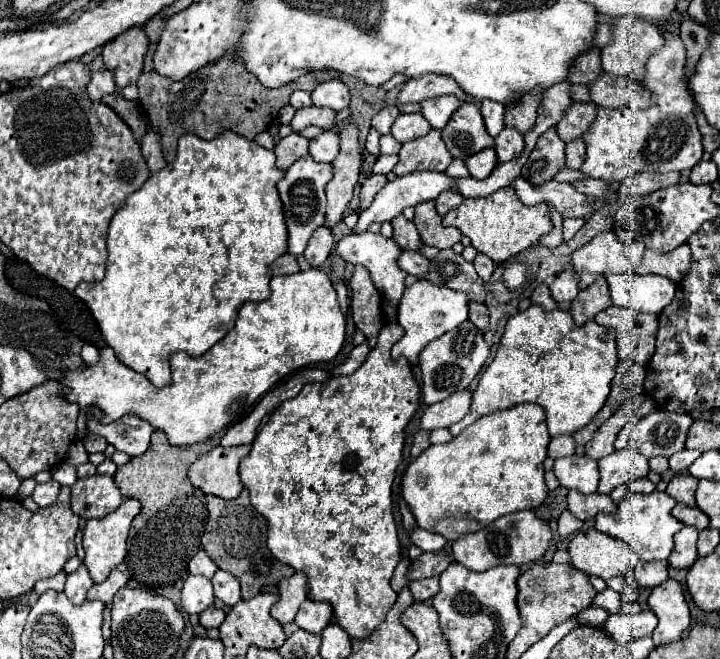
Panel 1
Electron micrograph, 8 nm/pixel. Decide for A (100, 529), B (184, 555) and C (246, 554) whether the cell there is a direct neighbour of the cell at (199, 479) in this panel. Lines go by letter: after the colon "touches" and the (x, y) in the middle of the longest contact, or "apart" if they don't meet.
A: apart
B: touches (190, 480)
C: touches (223, 497)

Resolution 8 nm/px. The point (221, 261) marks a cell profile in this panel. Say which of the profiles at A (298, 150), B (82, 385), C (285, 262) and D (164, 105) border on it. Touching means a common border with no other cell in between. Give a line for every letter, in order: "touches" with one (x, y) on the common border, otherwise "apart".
A: touches (275, 162)
B: touches (185, 351)
C: touches (274, 260)
D: touches (206, 140)

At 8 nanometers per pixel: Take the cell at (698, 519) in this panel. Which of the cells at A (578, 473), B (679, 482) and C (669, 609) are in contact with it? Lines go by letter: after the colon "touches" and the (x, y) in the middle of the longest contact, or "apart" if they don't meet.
A: apart
B: touches (685, 504)
C: apart

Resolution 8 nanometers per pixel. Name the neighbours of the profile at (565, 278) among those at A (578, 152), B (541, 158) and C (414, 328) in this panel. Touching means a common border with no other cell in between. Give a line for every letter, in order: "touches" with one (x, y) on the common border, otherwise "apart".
A: apart
B: apart
C: apart

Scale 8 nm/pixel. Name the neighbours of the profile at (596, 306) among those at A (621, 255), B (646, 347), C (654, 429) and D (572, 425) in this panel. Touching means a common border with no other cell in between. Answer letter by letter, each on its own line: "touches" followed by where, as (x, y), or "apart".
A: touches (592, 282)
B: touches (602, 310)
C: apart
D: touches (573, 319)

